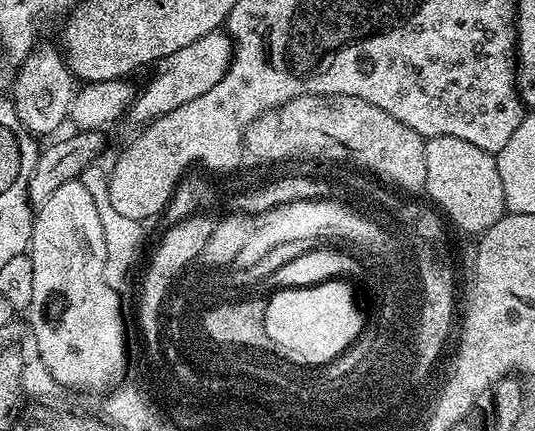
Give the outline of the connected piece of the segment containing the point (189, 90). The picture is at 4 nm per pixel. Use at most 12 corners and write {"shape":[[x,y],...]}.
{"shape":[[218,29],[156,64],[127,112],[140,125],[223,81],[233,40]]}

